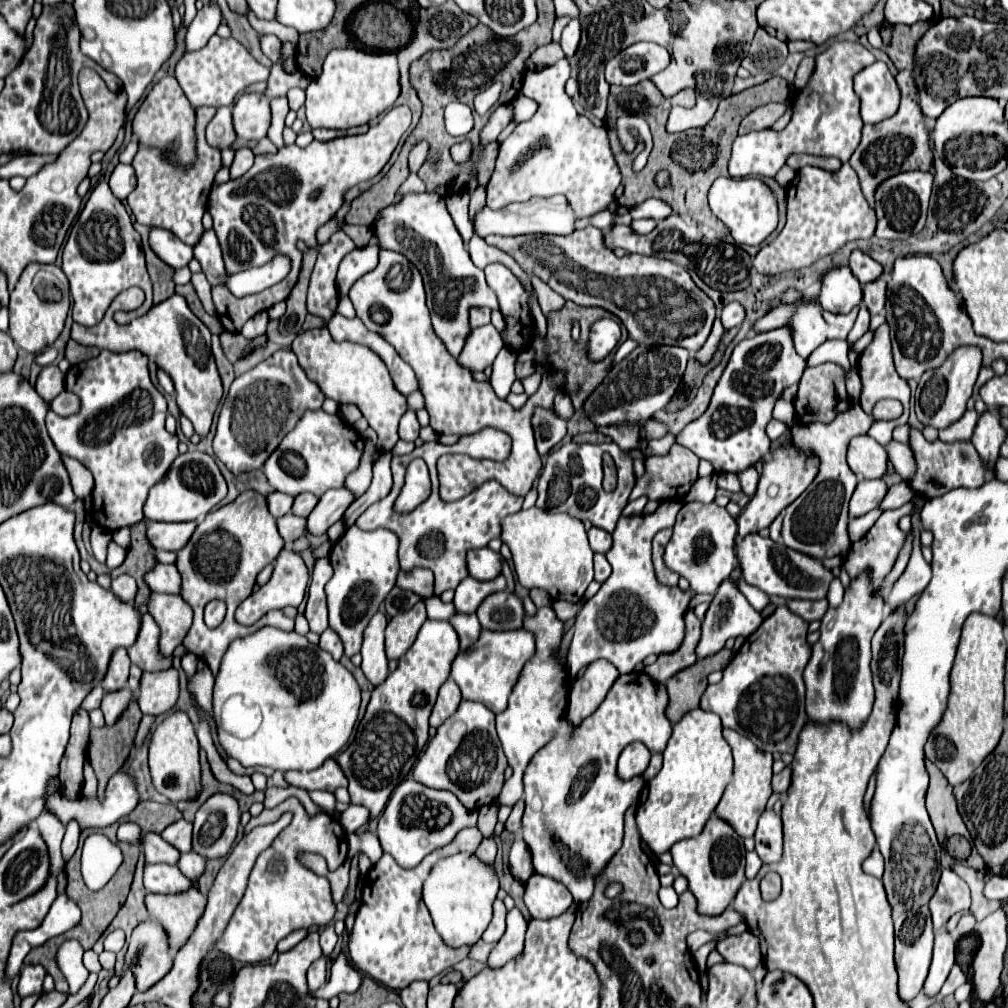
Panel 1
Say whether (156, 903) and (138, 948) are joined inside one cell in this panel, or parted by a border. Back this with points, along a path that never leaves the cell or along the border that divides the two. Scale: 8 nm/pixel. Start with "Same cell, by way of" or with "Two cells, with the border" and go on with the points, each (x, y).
Two cells, with the border (150, 917), (153, 917), (155, 920), (158, 920), (159, 924), (162, 924), (163, 928), (166, 928), (170, 940), (170, 949), (173, 952)

